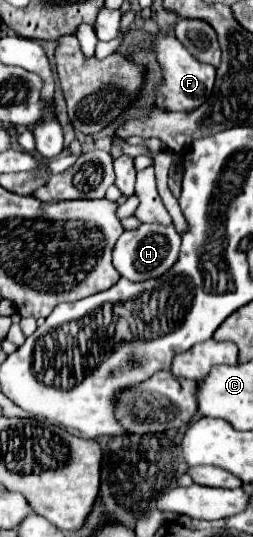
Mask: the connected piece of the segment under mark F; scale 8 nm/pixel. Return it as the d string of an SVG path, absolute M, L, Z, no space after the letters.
M171 33L159 35L155 39L153 51L155 51L157 63L161 67L161 83L157 87L157 97L155 97L157 109L195 111L201 103L205 103L205 99L209 99L211 89L213 89L213 81L215 81L215 67L213 65L197 63L197 59L193 59L189 55L189 51L185 51L185 47L181 47L177 37Z

